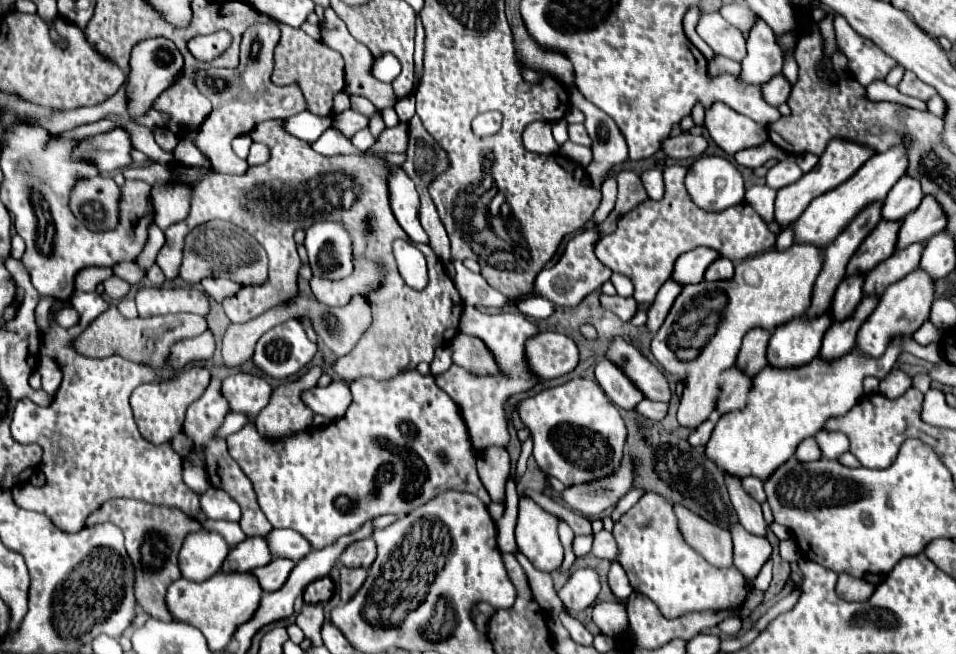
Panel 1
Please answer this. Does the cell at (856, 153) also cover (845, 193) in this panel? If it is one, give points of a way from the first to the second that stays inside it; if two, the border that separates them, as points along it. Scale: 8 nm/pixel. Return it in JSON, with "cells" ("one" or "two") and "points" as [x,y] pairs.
{"cells":"two","points":[[792,226],[806,211],[810,202],[849,180],[877,153]]}

